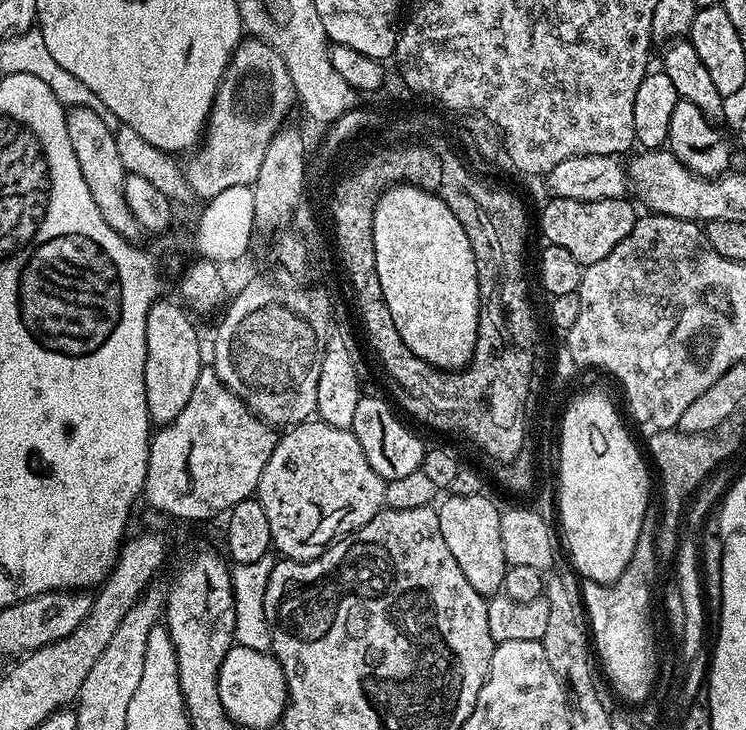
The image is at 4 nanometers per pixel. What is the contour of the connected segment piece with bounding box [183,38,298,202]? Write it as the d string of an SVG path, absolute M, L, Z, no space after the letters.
M241 39L227 70L224 71L224 77L220 80L202 143L187 157L188 164L183 165L184 177L188 179L188 185L193 193L197 197L201 196L201 201L207 202L230 186L255 184L258 169L262 167L262 158L266 158L266 146L270 146L274 134L285 127L287 120L284 119L287 118L288 111L292 107L296 108L297 104L294 82L290 78L290 70L286 70L286 62L282 62L282 54L278 54L278 50L274 50L261 40Z

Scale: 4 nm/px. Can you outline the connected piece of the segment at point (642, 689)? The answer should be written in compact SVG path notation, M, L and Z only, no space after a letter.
M645 530L640 533L634 554L615 584L588 582L582 588L591 647L599 671L604 671L609 686L632 706L643 705L651 697L648 695L656 680L656 644L652 641L652 583L656 580L656 566L658 555L653 533Z

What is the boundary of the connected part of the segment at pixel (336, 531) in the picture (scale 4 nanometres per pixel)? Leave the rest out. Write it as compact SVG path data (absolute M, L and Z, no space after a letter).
M309 418L303 420L300 424L293 424L287 429L285 436L281 435L277 439L274 450L270 454L270 462L266 462L266 470L262 470L262 478L258 482L255 495L260 501L262 510L266 510L266 518L270 522L270 534L272 535L272 548L280 551L279 555L285 560L313 560L318 558L329 544L337 538L353 532L356 528L361 528L374 514L378 514L385 507L384 503L384 485L385 480L370 466L358 438L349 429L339 429L336 426L327 425L319 418Z

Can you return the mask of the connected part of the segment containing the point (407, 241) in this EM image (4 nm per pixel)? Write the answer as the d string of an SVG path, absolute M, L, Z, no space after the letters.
M398 184L387 188L374 210L374 259L378 262L378 279L390 315L398 328L402 342L420 359L436 369L463 369L471 362L478 334L480 295L478 270L474 250L462 222L450 214L450 206L435 191L416 188L413 184Z

